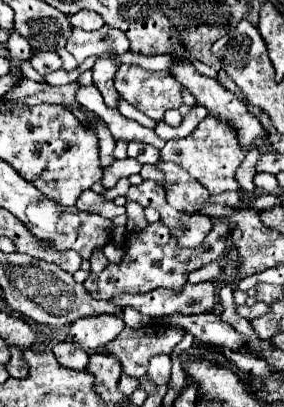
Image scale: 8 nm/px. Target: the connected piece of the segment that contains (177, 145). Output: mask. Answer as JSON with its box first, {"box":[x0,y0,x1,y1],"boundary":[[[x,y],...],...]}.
{"box":[160,115,244,195],"boundary":[[[208,115],[200,125],[184,139],[170,139],[166,141],[164,149],[160,151],[162,161],[172,161],[186,169],[190,177],[194,177],[198,183],[202,183],[210,195],[218,195],[224,191],[240,191],[240,187],[234,181],[234,173],[238,165],[244,159],[242,147],[236,143],[236,133],[230,125],[220,123],[212,115]]]}

